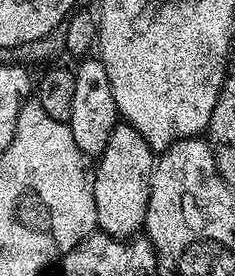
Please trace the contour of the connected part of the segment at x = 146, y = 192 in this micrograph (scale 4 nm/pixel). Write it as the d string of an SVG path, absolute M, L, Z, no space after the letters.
M117 124L94 165L94 207L99 232L127 239L137 236L143 230L150 199L153 164L154 151L146 139L142 139L142 135L138 135L132 125Z

